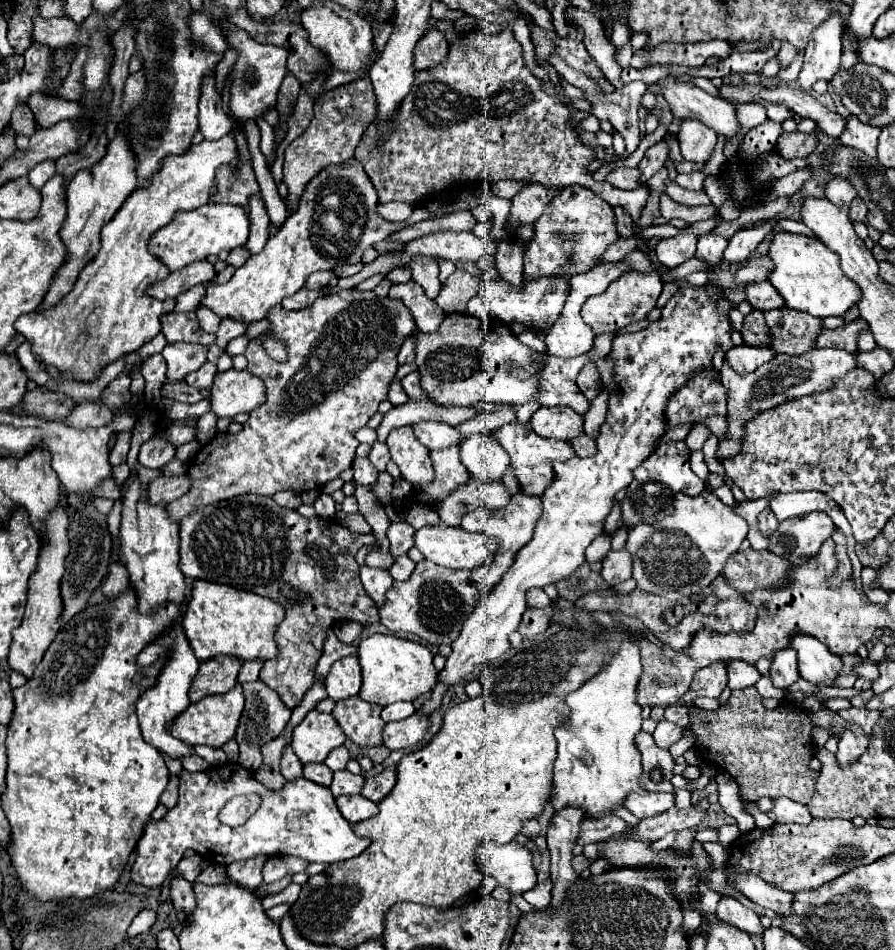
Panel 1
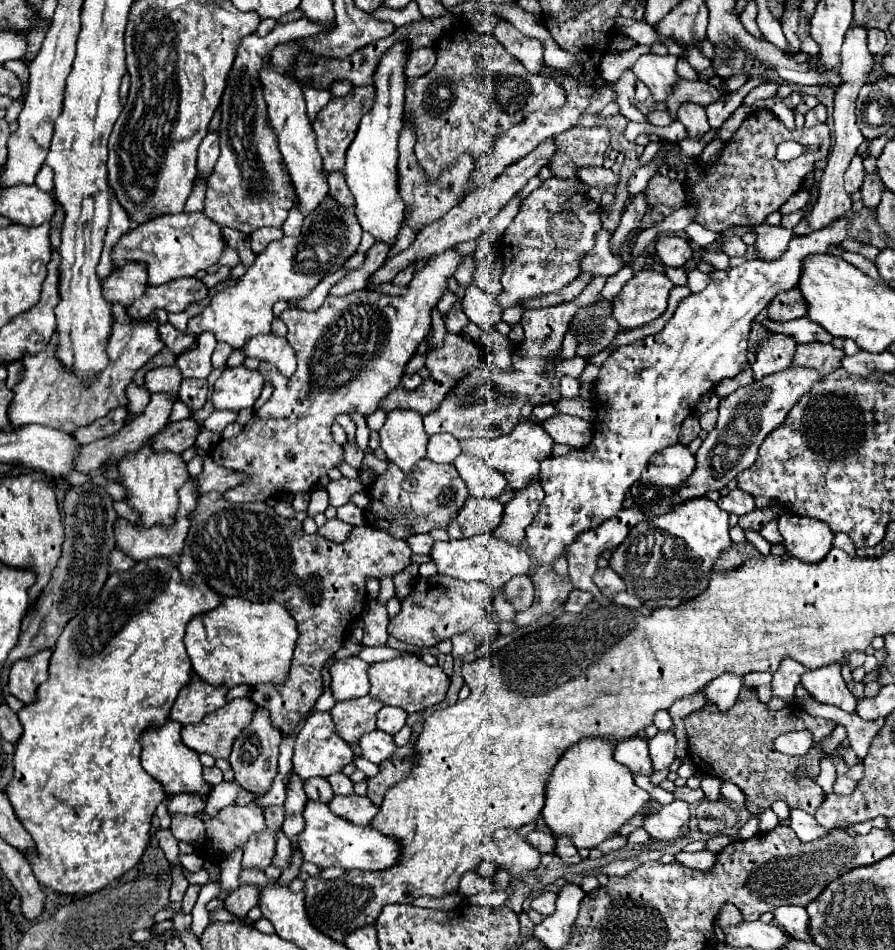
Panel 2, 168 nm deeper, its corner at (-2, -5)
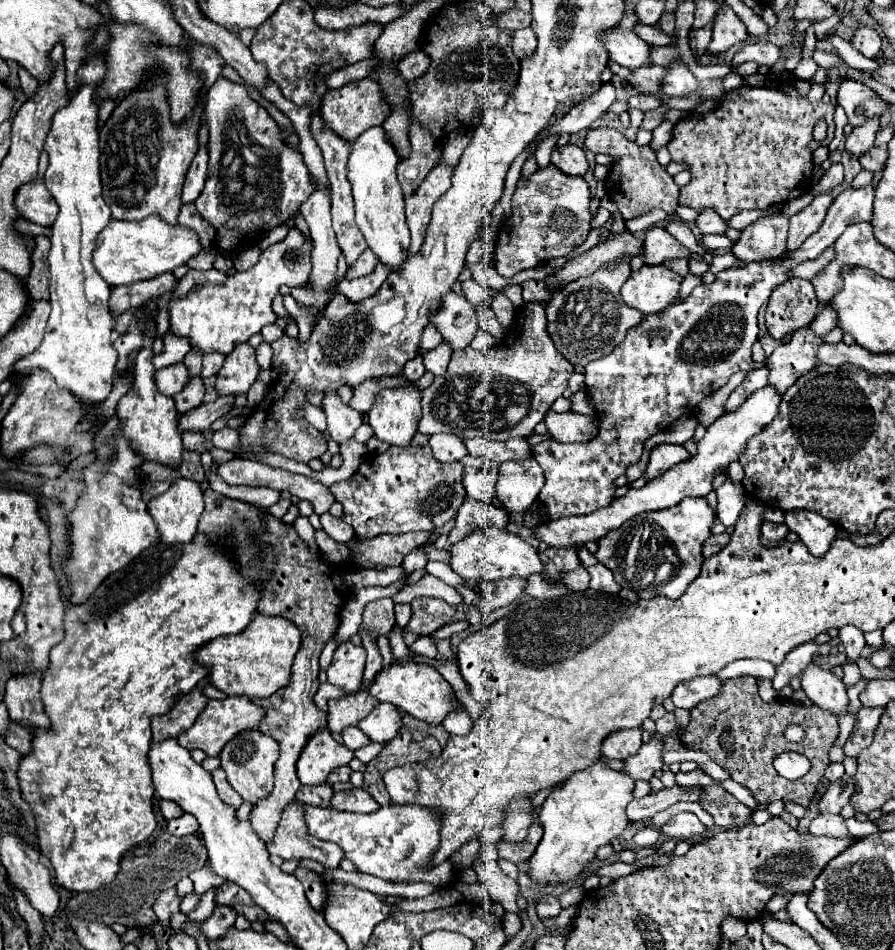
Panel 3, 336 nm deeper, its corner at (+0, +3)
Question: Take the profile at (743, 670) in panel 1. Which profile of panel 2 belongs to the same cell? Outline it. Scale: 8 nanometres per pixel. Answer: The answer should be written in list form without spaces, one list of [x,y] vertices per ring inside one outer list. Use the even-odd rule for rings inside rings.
[[[724,674],[718,676],[716,680],[712,680],[706,688],[704,694],[710,702],[714,702],[720,710],[728,710],[732,708],[732,704],[736,702],[740,690],[744,688],[744,678],[736,676],[736,674]]]

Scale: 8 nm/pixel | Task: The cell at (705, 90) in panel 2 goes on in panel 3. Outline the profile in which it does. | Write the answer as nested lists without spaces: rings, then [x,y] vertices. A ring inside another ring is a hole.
[[[642,66],[630,72],[626,84],[642,94],[656,94],[660,92],[660,80],[664,72],[664,66]]]

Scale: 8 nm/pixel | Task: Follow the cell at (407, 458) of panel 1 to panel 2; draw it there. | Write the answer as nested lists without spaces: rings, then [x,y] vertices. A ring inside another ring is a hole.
[[[412,410],[388,412],[386,424],[380,428],[380,446],[388,460],[402,472],[412,472],[416,462],[426,458],[428,434],[422,426],[422,416]]]

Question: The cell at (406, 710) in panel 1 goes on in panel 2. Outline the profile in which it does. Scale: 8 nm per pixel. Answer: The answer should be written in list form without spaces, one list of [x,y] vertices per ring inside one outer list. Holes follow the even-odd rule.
[[[384,706],[380,712],[378,712],[378,722],[376,726],[382,730],[382,732],[388,732],[388,734],[396,734],[404,724],[406,724],[406,712],[400,710],[400,708],[392,708],[392,706]]]

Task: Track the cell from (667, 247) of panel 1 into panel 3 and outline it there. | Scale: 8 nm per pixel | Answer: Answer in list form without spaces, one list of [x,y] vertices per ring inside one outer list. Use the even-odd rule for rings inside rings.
[[[650,228],[644,240],[644,264],[658,266],[674,258],[690,258],[692,252],[672,238],[664,228]]]

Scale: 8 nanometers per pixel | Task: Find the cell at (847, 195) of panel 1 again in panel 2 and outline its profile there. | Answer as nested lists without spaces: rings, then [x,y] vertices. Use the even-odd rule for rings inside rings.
[[[852,158],[852,164],[848,168],[848,172],[844,174],[844,188],[848,194],[854,194],[860,190],[864,180],[864,166],[862,166],[862,158]]]

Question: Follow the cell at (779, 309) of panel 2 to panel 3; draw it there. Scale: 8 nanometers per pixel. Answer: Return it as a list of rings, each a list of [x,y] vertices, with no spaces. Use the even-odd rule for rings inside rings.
[[[792,278],[774,288],[766,306],[766,328],[776,340],[808,326],[818,314],[812,282]]]

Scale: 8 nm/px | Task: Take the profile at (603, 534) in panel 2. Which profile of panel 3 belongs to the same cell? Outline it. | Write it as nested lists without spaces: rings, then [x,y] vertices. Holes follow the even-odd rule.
[[[764,386],[758,392],[754,392],[754,396],[750,396],[746,400],[746,404],[742,404],[742,408],[738,408],[738,412],[732,414],[724,414],[720,416],[714,424],[710,424],[706,428],[704,438],[698,442],[698,454],[692,456],[690,460],[676,464],[674,468],[670,468],[664,476],[654,478],[652,482],[648,482],[644,488],[636,490],[630,488],[622,498],[614,500],[610,506],[606,508],[598,508],[592,514],[586,516],[566,516],[566,518],[558,518],[558,520],[546,520],[542,522],[532,536],[536,540],[542,540],[548,546],[584,546],[590,540],[600,540],[602,536],[606,536],[606,532],[622,526],[626,520],[634,518],[636,514],[642,512],[650,512],[650,510],[664,510],[664,508],[672,508],[676,504],[680,504],[684,498],[688,496],[706,496],[708,492],[712,492],[712,480],[716,474],[720,474],[724,470],[724,466],[728,466],[730,462],[738,460],[738,456],[744,452],[746,448],[746,440],[750,436],[756,436],[758,432],[762,432],[762,428],[774,420],[774,416],[778,414],[778,406],[780,406],[780,394],[774,392],[774,388]]]

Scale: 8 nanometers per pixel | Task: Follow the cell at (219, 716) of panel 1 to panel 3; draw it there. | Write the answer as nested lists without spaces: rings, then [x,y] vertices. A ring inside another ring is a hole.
[[[228,696],[226,700],[208,700],[206,708],[198,714],[192,728],[188,728],[184,734],[178,736],[178,744],[182,744],[188,750],[200,748],[206,756],[218,756],[218,752],[224,748],[228,740],[232,740],[238,732],[258,728],[262,722],[264,712],[260,706],[256,706],[248,696]]]

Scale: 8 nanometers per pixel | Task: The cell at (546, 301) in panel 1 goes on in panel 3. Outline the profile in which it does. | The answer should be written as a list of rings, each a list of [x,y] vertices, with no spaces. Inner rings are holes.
[[[554,164],[538,168],[530,178],[520,178],[512,194],[512,216],[506,218],[498,234],[494,270],[500,276],[514,276],[546,260],[570,254],[590,232],[590,190],[582,176],[564,174]]]

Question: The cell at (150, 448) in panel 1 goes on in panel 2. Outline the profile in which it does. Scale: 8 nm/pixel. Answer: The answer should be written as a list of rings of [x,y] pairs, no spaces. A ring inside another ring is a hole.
[[[188,418],[188,420],[182,420],[182,422],[170,422],[164,430],[160,430],[152,438],[150,446],[156,452],[182,454],[186,448],[194,446],[198,430],[200,430],[200,424],[196,424],[194,418]]]

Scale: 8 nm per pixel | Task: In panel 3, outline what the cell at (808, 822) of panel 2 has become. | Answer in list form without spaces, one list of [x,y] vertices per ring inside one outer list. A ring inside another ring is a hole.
[[[816,816],[810,822],[810,834],[814,836],[832,836],[832,838],[844,838],[848,836],[848,828],[842,816]]]

